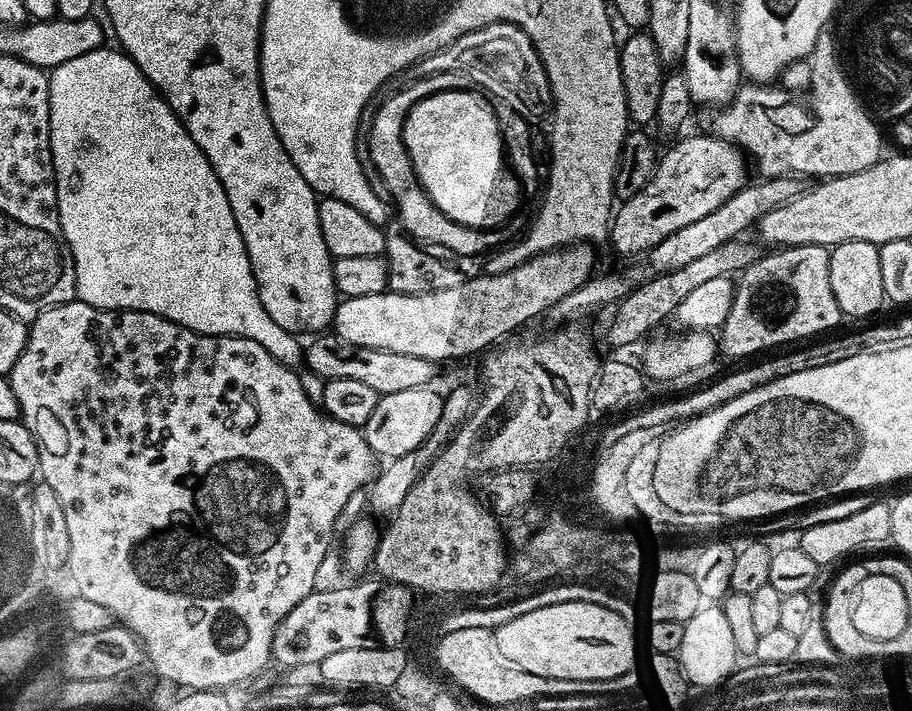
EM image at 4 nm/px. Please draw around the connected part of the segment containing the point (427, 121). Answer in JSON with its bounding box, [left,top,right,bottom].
[403,90,521,220]

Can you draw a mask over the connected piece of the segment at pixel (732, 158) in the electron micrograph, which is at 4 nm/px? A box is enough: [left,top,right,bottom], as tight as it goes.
[610,134,750,256]

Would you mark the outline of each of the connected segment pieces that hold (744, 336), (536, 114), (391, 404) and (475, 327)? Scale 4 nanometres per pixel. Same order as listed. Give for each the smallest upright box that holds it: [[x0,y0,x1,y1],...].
[[718,244,842,357],[379,24,552,122],[362,387,444,460],[330,242,594,362]]

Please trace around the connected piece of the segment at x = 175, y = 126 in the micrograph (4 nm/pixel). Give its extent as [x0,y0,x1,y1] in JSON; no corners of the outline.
[46,46,270,340]

